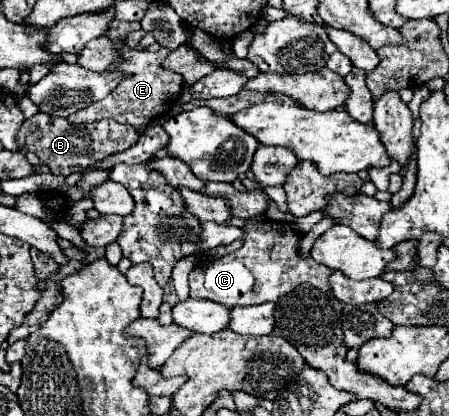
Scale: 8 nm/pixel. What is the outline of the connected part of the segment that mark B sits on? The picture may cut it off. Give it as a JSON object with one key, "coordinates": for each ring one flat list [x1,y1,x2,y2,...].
{"coordinates":[[43,112,33,118,27,118,21,130,17,132,21,152,27,152,27,150,35,152,41,158,41,162,49,166,53,174,63,174,63,176,69,176,81,168,89,168,111,154,127,150,129,146,133,146,133,142,137,142,139,136,141,136,139,130,113,120,97,120,91,124,71,124,67,118,53,118]]}

